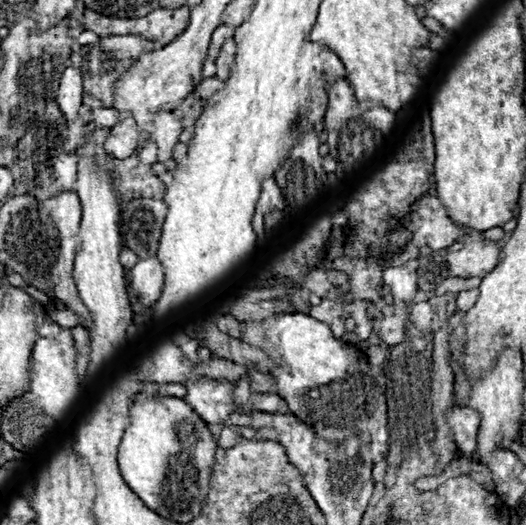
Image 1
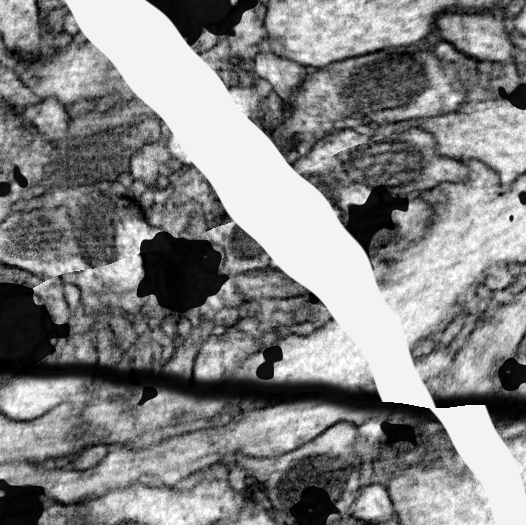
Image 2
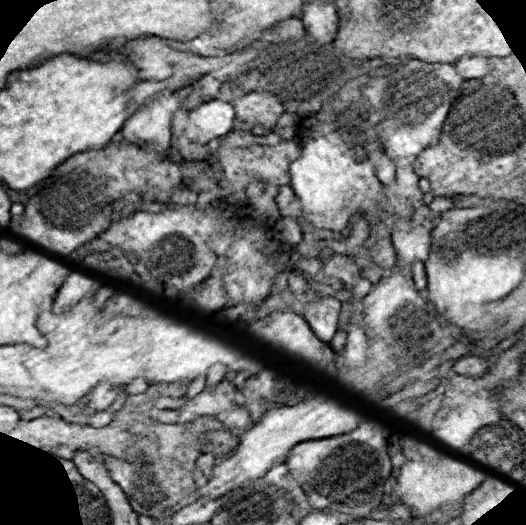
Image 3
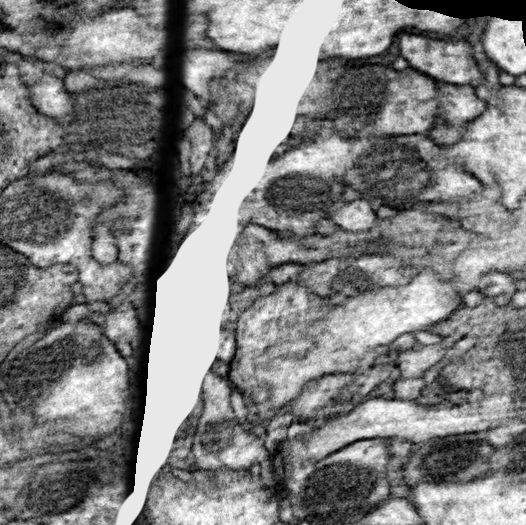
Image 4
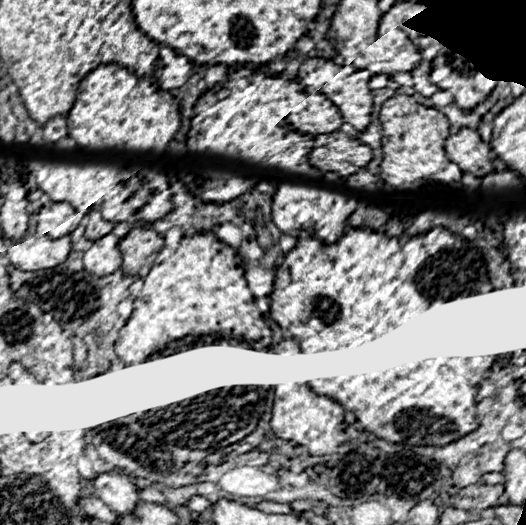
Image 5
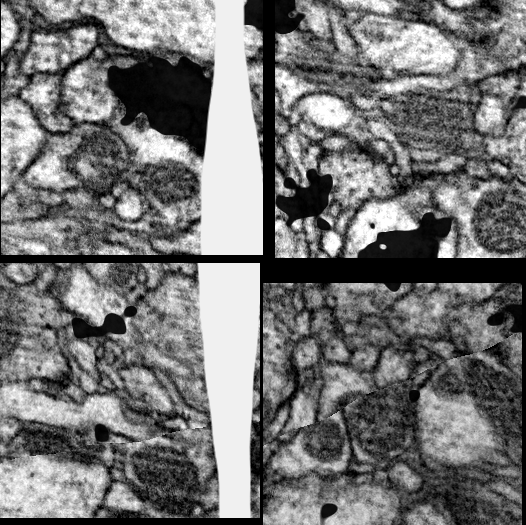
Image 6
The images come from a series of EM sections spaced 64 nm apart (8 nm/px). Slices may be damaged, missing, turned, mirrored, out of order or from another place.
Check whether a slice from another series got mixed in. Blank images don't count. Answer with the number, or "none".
5

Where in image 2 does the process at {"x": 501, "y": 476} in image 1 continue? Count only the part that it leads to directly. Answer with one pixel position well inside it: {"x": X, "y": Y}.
{"x": 14, "y": 93}

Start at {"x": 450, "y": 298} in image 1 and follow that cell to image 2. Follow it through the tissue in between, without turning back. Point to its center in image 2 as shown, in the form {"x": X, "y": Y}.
{"x": 149, "y": 128}

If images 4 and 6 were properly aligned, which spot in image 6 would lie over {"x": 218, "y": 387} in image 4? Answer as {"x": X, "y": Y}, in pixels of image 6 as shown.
{"x": 304, "y": 398}

